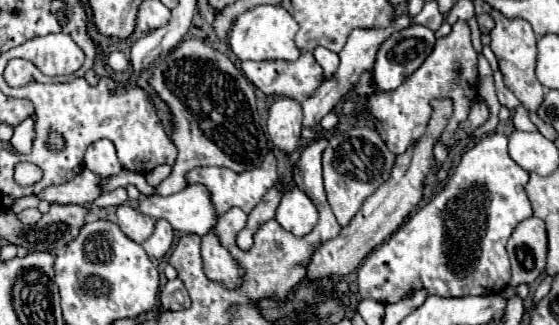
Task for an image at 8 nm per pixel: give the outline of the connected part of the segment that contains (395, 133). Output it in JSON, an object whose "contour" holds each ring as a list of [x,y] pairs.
{"contour":[[[455,22],[449,36],[439,38],[433,46],[433,52],[425,58],[425,62],[401,84],[401,88],[393,92],[379,92],[367,96],[365,110],[375,118],[375,126],[379,136],[385,140],[387,148],[393,154],[401,154],[409,144],[417,142],[431,116],[429,102],[433,98],[451,98],[453,100],[453,116],[449,118],[449,126],[445,128],[441,142],[453,144],[453,132],[461,120],[467,118],[471,102],[477,98],[477,52],[471,46],[471,32],[467,22]]]}

